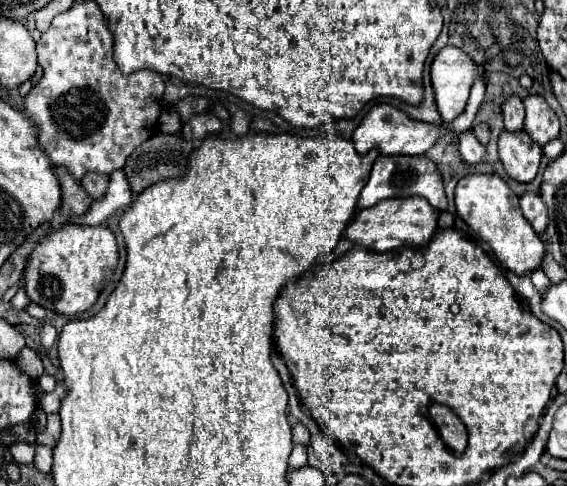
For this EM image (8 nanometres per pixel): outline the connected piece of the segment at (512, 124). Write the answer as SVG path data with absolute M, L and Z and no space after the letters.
M516 94L506 96L502 104L502 118L504 118L504 128L508 130L520 130L524 126L524 106Z

